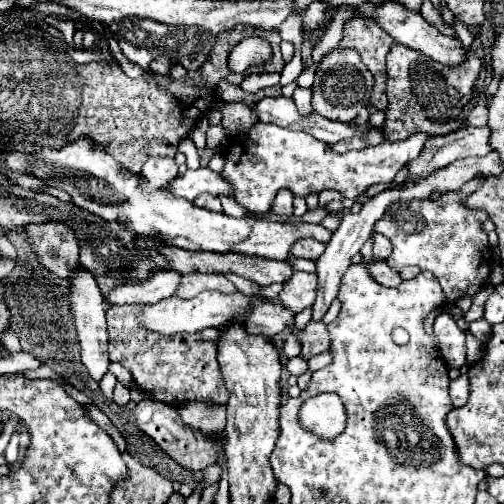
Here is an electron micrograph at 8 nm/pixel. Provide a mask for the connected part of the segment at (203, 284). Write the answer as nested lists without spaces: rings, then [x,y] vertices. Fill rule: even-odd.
[[[192,272],[182,276],[182,282],[178,286],[178,296],[180,298],[194,298],[198,296],[202,290],[218,290],[224,294],[234,294],[238,292],[236,286],[222,274],[200,274],[200,272]]]

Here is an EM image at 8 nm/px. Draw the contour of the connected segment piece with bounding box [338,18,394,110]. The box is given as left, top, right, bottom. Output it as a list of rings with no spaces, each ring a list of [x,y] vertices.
[[[352,18],[344,24],[344,36],[338,44],[338,50],[354,48],[360,52],[362,62],[368,72],[374,76],[374,88],[370,96],[370,106],[376,110],[388,108],[386,98],[386,54],[390,52],[394,40],[392,36],[378,28],[370,18]]]

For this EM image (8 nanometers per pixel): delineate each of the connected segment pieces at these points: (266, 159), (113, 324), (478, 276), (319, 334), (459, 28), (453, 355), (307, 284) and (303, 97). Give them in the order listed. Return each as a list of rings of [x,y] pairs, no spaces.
[[[258,122],[248,132],[242,132],[240,140],[234,140],[230,150],[226,150],[226,166],[222,170],[222,176],[234,186],[236,202],[242,204],[250,212],[268,212],[272,206],[272,200],[280,188],[288,188],[294,196],[302,196],[302,198],[306,198],[312,192],[336,190],[344,198],[354,200],[358,194],[366,192],[366,188],[370,188],[372,184],[380,184],[380,182],[390,184],[394,180],[394,176],[398,174],[398,170],[406,164],[406,160],[412,160],[420,154],[426,138],[428,138],[428,134],[418,132],[406,140],[382,142],[378,146],[370,146],[370,148],[362,148],[362,150],[350,150],[346,154],[336,154],[324,142],[314,140],[314,136],[310,136],[306,132],[294,132],[294,130],[288,130],[282,126],[276,126],[276,124]]]
[[[130,304],[130,306],[116,306],[106,312],[108,318],[108,330],[110,330],[110,360],[122,364],[134,378],[134,382],[146,390],[152,398],[178,406],[180,402],[186,400],[212,400],[218,404],[228,402],[228,390],[224,386],[224,380],[220,376],[220,364],[216,360],[216,350],[218,350],[218,340],[220,340],[220,330],[216,328],[206,328],[204,332],[194,332],[186,336],[162,336],[158,332],[150,332],[142,328],[140,322],[140,312],[144,304]]]
[[[476,176],[474,180],[458,188],[458,192],[444,192],[438,200],[428,198],[428,200],[410,200],[410,202],[392,204],[386,210],[386,216],[382,216],[378,224],[374,224],[374,230],[384,234],[394,246],[388,258],[388,266],[394,270],[400,270],[404,266],[418,266],[420,270],[430,270],[438,278],[448,302],[456,302],[458,298],[464,296],[474,296],[490,280],[492,274],[492,252],[488,250],[488,236],[482,230],[482,224],[486,222],[488,216],[482,210],[472,210],[462,206],[462,200],[466,200],[466,196],[478,190],[482,186],[482,180],[484,176]]]
[[[310,320],[304,330],[296,330],[296,326],[290,326],[292,336],[298,338],[302,348],[302,358],[310,360],[316,354],[322,354],[328,348],[328,328],[322,320]]]
[[[456,17],[454,18],[453,27],[458,35],[459,40],[462,42],[464,49],[466,50],[466,52],[469,52],[470,46],[473,43],[474,37],[468,31],[466,25]]]
[[[440,312],[436,316],[434,334],[440,340],[440,352],[448,368],[462,368],[466,364],[466,334],[456,326],[450,314]]]
[[[294,272],[290,280],[286,280],[282,292],[278,294],[278,300],[282,302],[284,308],[290,308],[294,314],[298,314],[304,308],[314,304],[316,284],[318,284],[318,278],[314,274]]]
[[[298,88],[298,90],[294,92],[294,102],[296,102],[296,106],[300,108],[298,112],[302,112],[304,116],[308,116],[308,114],[312,112],[312,106],[310,106],[310,102],[312,102],[312,92],[310,92],[310,90]]]

